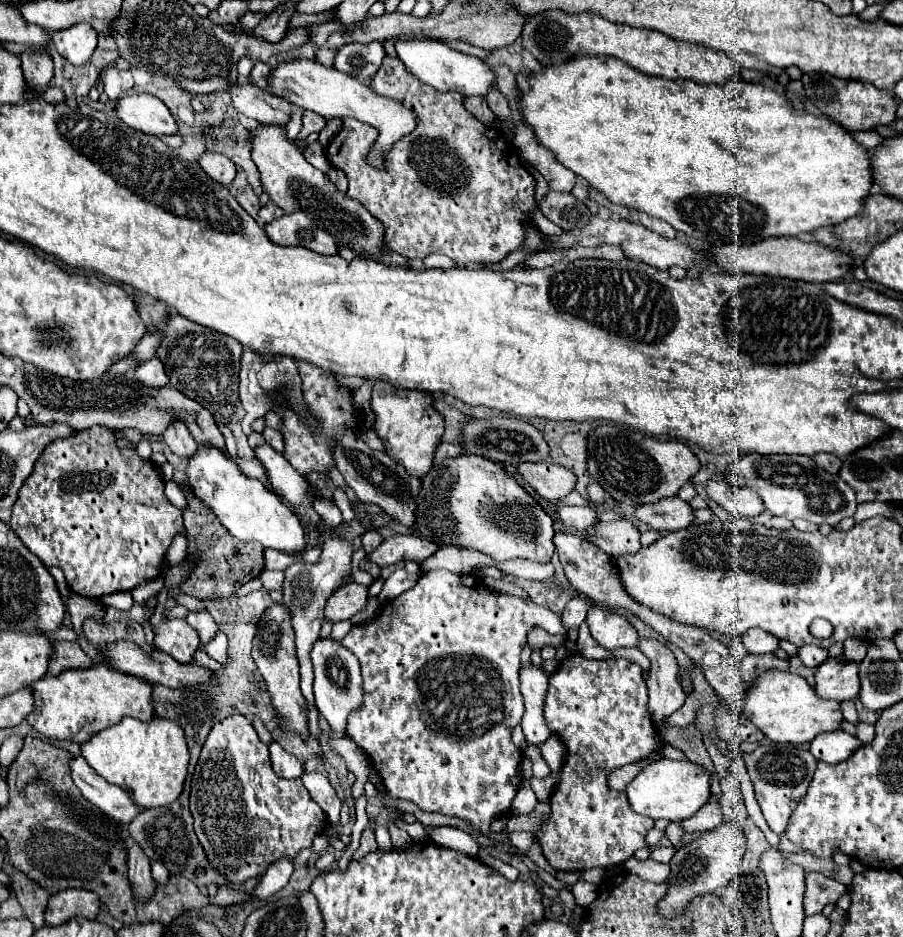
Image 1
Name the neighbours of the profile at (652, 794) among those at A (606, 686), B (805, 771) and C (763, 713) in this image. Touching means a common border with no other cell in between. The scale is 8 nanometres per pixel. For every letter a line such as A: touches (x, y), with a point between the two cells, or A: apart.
A: touches (635, 810)
B: apart
C: apart

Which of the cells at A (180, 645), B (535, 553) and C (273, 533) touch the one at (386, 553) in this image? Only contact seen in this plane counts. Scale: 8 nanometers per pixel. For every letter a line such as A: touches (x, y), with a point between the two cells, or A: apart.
A: apart
B: touches (428, 538)
C: apart

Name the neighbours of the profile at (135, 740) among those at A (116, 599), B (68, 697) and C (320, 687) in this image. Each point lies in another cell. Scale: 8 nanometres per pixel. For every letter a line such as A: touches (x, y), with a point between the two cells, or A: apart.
A: apart
B: touches (119, 721)
C: apart

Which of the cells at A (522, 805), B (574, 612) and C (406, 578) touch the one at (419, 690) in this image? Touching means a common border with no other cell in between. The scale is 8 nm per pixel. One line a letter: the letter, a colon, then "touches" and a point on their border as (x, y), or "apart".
A: touches (513, 797)
B: touches (563, 621)
C: touches (403, 592)

